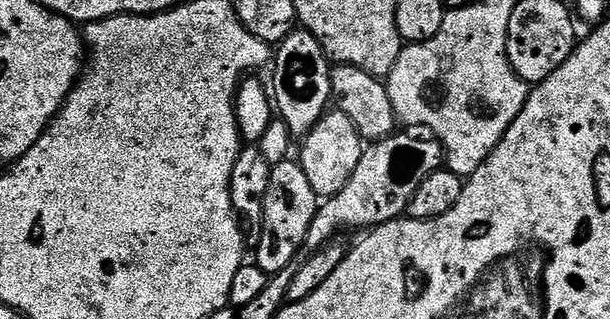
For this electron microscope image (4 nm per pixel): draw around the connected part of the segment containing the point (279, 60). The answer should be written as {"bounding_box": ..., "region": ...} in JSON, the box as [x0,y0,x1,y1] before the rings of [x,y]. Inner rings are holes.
{"bounding_box":[271,27,334,138],"region":[[[297,27],[287,35],[287,39],[276,46],[272,69],[271,93],[275,98],[276,112],[280,120],[287,123],[294,138],[304,138],[320,123],[333,101],[334,66],[331,58],[315,35]]]}

